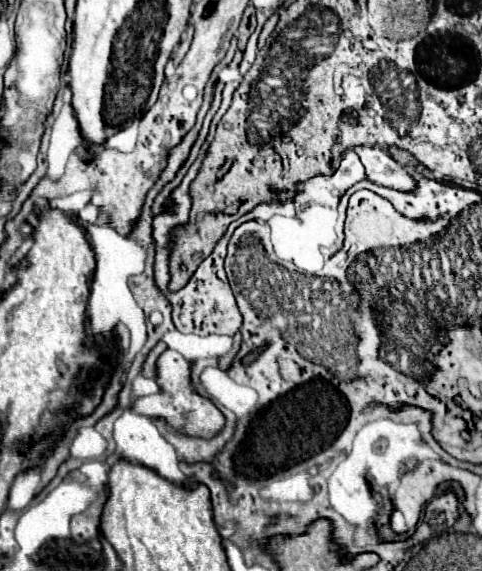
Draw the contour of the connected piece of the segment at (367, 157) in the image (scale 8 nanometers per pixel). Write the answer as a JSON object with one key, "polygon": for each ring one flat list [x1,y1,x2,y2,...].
{"polygon":[[355,147,353,151,361,157,367,169,367,175,373,183,379,183,397,191,415,191,417,181,413,179,413,175,385,151,375,147]]}

